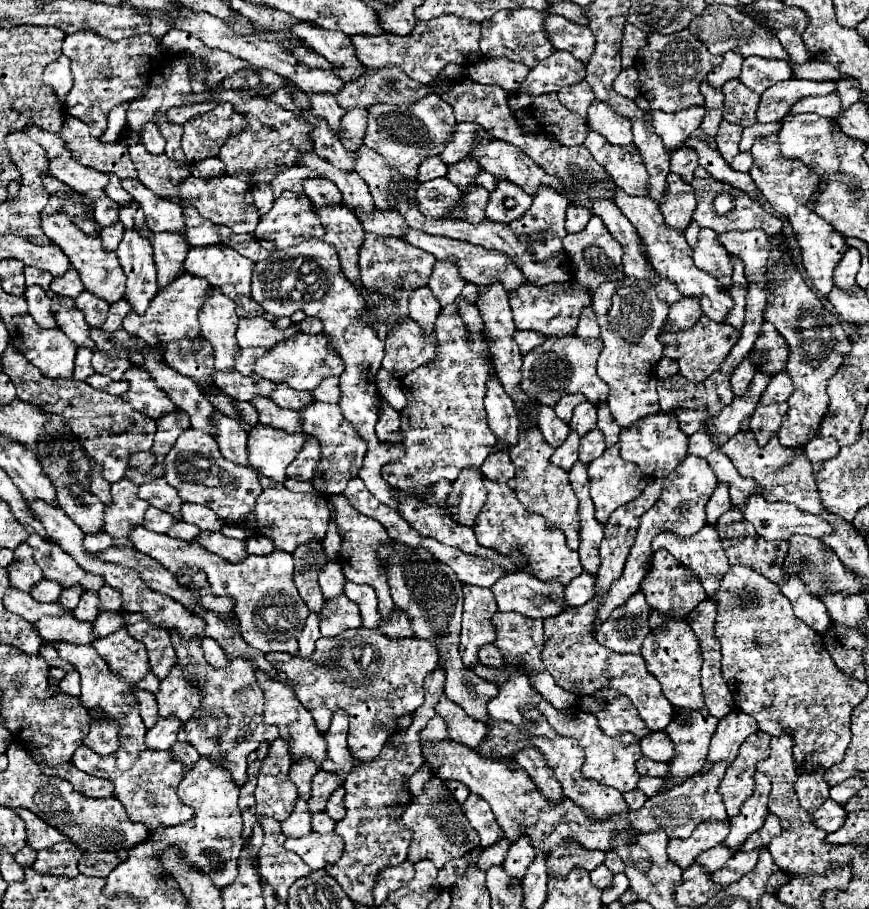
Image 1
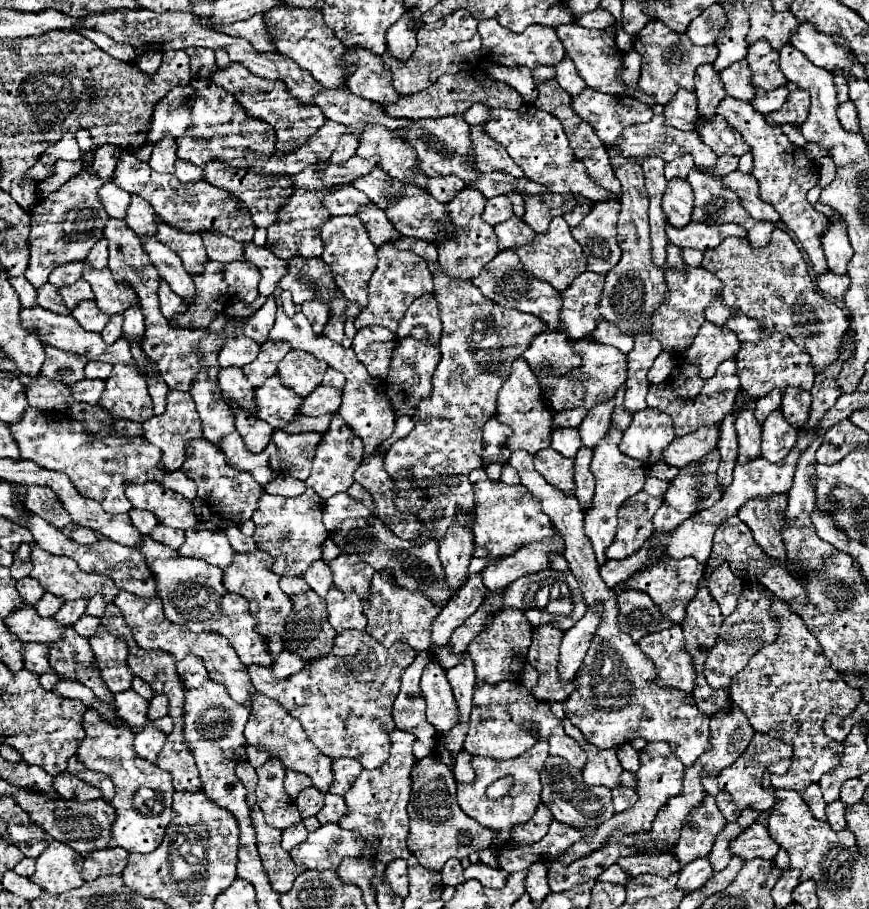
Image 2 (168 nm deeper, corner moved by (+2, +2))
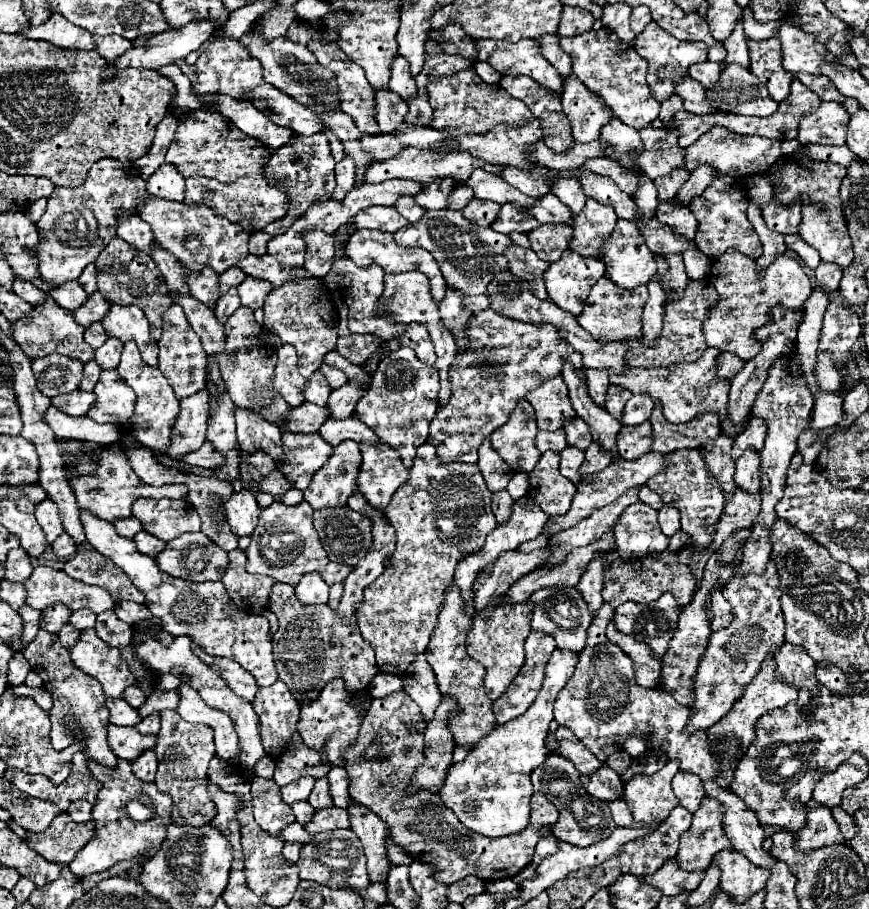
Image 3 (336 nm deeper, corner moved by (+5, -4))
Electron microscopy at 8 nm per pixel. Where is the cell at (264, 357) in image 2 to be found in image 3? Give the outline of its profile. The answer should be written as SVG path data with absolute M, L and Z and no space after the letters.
M284 344L276 350L277 365L274 374L274 390L280 392L286 402L296 408L304 402L304 386L306 378L300 376L297 365L297 353L295 348L290 344Z

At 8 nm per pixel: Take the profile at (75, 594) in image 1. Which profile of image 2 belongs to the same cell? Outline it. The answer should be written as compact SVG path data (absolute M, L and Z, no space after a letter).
M45 592L45 596L37 602L37 614L41 614L41 616L55 616L57 612L59 612L59 608L63 606L63 598L59 598L59 596L55 596L55 594L49 594L49 592Z

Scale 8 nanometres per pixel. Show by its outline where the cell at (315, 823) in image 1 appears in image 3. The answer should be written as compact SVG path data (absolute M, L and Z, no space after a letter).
M292 822L290 826L286 826L280 836L278 836L282 842L298 842L298 844L306 844L308 840L312 840L312 836L304 830L302 824L298 822Z

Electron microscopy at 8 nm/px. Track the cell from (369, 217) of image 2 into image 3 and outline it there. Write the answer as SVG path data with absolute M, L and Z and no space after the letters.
M358 230L352 234L352 238L346 244L346 254L350 256L350 260L360 266L360 268L368 268L372 264L382 266L384 272L388 274L400 274L400 272L408 272L408 270L418 270L422 274L428 276L430 280L430 294L434 298L434 302L438 304L444 294L446 294L446 282L444 276L434 260L434 256L430 256L430 252L424 252L422 248L402 248L394 242L394 234L388 232L374 232L374 230Z

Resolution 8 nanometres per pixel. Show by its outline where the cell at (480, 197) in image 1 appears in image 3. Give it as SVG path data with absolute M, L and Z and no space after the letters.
M504 204L500 214L498 214L498 220L494 222L492 228L496 232L510 234L510 232L530 232L530 230L534 230L538 226L540 226L540 222L534 216L530 216L524 208Z

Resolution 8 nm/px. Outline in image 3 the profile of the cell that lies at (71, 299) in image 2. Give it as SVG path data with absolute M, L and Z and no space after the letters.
M94 292L84 304L84 308L78 308L78 312L72 312L72 314L80 326L88 328L94 322L102 322L108 310L110 310L110 302L100 292Z

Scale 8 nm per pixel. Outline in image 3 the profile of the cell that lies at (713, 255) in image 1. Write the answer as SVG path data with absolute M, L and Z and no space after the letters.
M730 250L712 262L710 280L720 294L720 302L704 324L706 342L708 346L716 346L724 352L736 354L742 360L750 360L754 354L758 354L758 344L754 344L752 332L766 324L766 320L770 320L770 308L784 306L800 310L804 308L812 292L810 278L804 274L802 266L788 254L778 256L770 264L770 268L766 268L766 272L758 274L754 260Z

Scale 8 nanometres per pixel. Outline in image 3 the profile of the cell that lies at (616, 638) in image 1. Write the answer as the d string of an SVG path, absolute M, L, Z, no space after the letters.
M670 592L650 604L626 602L614 612L616 628L622 634L634 636L638 642L650 644L650 650L664 656L670 638L676 632L680 606Z

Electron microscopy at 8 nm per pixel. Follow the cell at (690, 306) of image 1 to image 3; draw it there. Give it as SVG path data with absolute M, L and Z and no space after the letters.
M710 278L690 280L682 300L666 304L664 328L662 328L662 336L660 336L658 344L654 348L642 348L642 340L630 340L626 362L630 366L640 366L640 368L660 368L660 366L672 366L678 362L698 360L702 356L702 352L708 348L704 334L702 334L702 324L710 318L710 310L718 304L718 300L720 300L718 292L716 292L714 284L710 284Z

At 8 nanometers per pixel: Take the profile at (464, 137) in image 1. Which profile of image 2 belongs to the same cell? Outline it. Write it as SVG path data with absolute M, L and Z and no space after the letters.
M471 126L471 148L475 170L505 170L511 176L523 178L523 170L507 154L505 146L493 142L483 126Z

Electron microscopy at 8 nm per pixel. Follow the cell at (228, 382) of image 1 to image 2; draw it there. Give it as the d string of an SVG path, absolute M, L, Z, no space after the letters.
M277 376L267 378L263 386L255 388L257 416L261 420L267 420L273 428L281 428L281 422L289 422L289 418L297 414L299 404L301 396L285 388Z

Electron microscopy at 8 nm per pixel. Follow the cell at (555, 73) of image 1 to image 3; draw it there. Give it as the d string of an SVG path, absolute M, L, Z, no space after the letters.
M474 68L460 70L450 76L442 76L436 80L430 80L426 84L428 100L434 110L432 116L432 128L436 130L448 130L448 132L462 132L462 134L486 134L492 132L498 124L508 126L522 126L528 124L534 116L522 104L520 100L514 100L502 86L498 84L486 84L480 80Z

